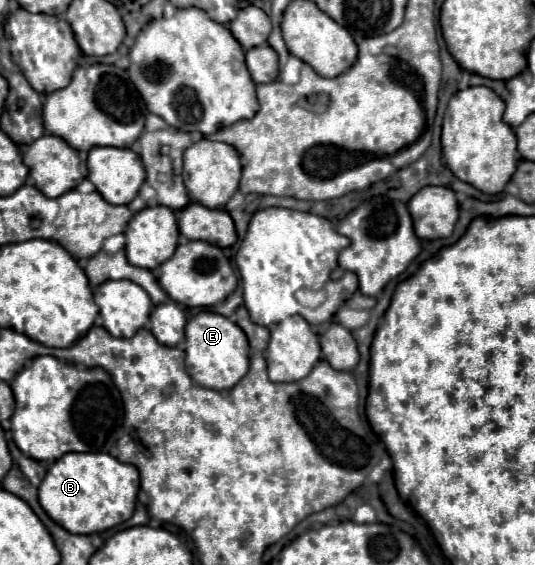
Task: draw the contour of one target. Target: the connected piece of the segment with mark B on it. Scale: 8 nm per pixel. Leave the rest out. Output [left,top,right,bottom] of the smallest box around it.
[38,453,140,535]

